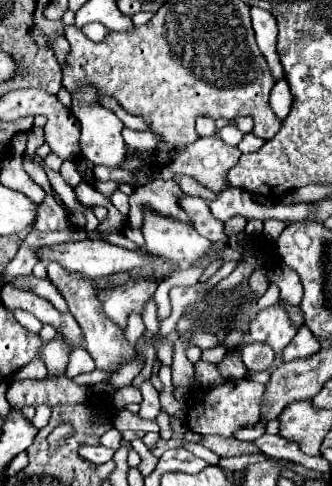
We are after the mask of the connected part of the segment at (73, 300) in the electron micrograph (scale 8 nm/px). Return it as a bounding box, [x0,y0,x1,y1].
[46,262,136,372]

